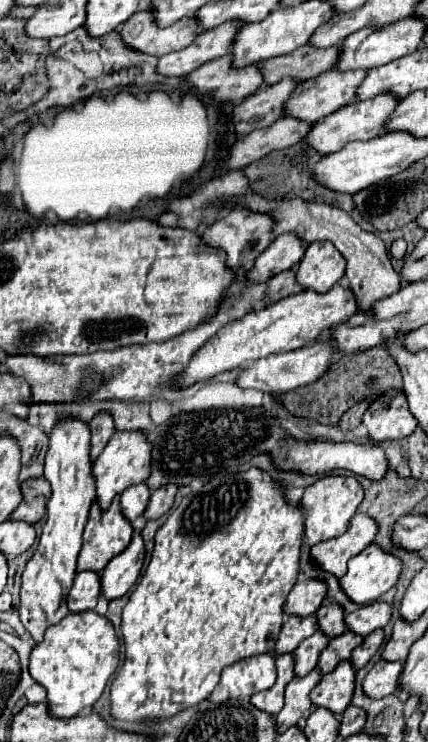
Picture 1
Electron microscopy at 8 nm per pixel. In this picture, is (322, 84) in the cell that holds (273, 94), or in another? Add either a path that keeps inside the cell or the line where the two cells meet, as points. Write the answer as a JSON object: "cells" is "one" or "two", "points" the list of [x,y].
{"cells":"two","points":[[286,116],[285,103],[287,103],[290,94],[293,94],[295,92],[295,89],[297,89],[297,87],[300,85],[300,82]]}

